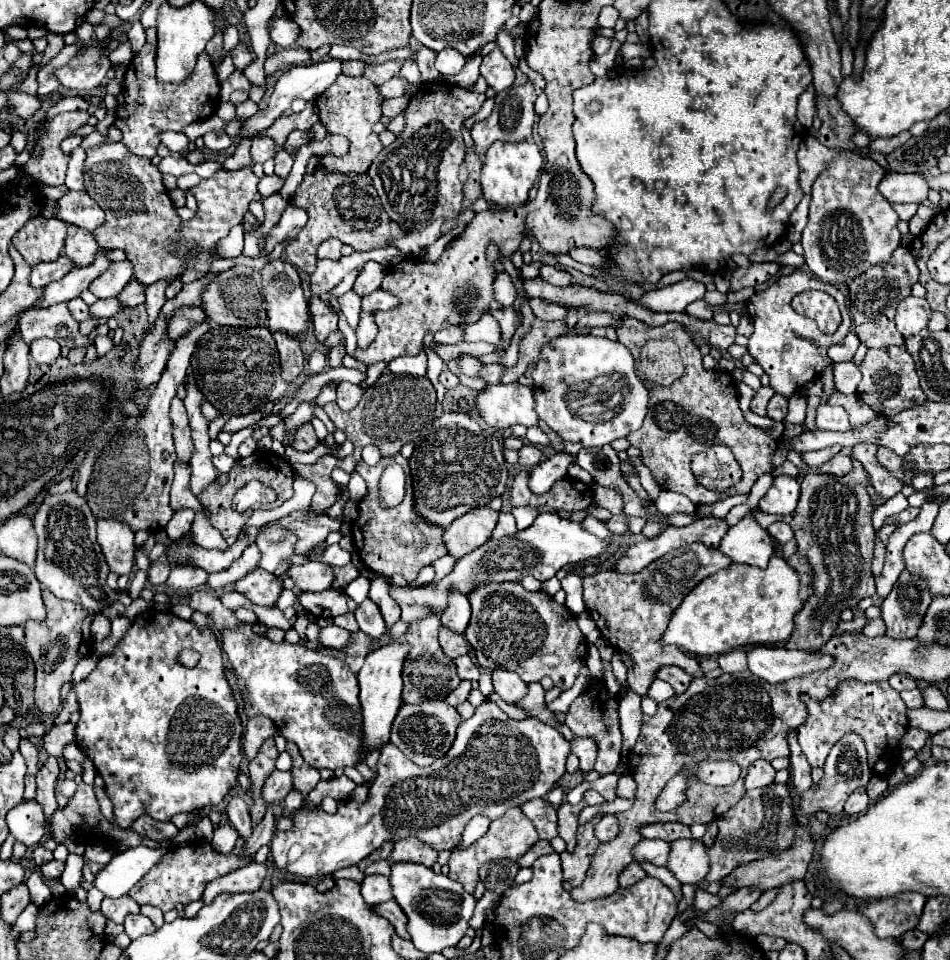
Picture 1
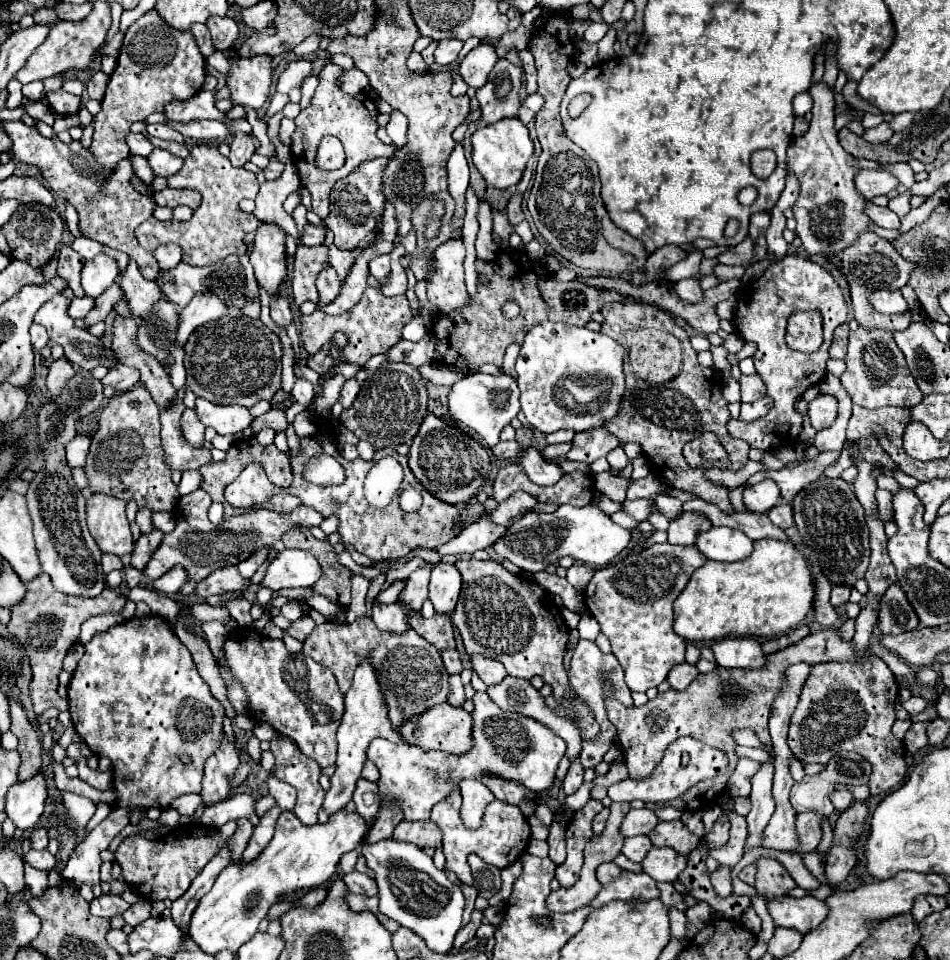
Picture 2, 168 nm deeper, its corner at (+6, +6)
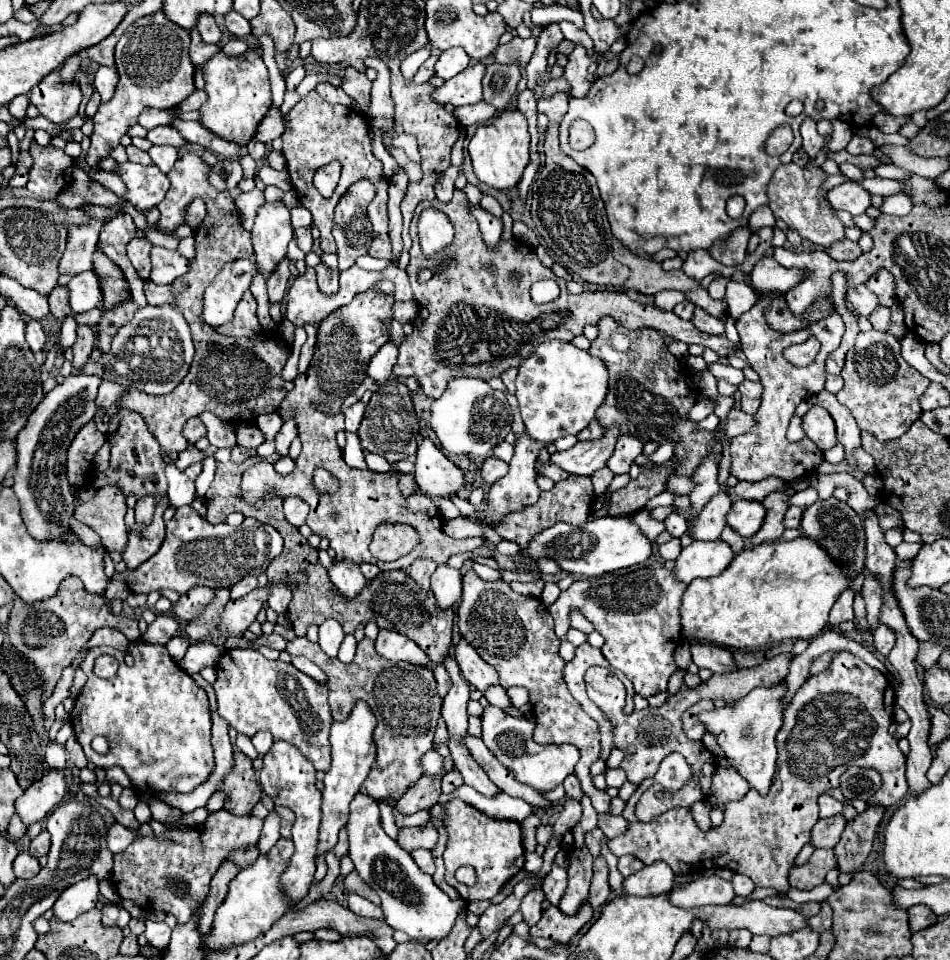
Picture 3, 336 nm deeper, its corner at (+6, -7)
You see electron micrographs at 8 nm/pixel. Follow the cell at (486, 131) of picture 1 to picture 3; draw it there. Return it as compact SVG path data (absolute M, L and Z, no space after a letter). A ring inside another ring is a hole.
M489 63L483 77L483 99L495 105L495 109L503 111L511 103L511 97L515 95L519 79L521 79L519 65Z

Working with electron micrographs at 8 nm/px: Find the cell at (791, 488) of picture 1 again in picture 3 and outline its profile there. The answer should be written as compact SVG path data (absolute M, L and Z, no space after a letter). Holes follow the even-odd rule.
M735 499L731 511L727 513L727 525L741 537L751 537L759 531L759 523L765 519L765 507L757 501Z

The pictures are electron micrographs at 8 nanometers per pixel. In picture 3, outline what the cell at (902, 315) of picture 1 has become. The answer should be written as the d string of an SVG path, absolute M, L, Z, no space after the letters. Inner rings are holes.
M857 285L857 287L849 289L845 299L853 305L857 315L865 315L865 317L869 317L873 313L873 309L879 305L877 297L865 285Z

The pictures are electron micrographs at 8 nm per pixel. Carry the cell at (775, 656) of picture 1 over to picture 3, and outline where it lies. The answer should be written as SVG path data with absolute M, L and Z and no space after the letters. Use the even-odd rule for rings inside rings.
M695 643L695 645L691 645L691 659L697 667L711 669L713 673L735 671L733 655L727 649L715 645L715 643Z

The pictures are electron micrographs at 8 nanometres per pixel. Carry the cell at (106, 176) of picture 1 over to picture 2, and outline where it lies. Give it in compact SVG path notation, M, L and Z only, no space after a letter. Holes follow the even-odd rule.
M3 122L3 130L13 140L13 154L19 160L37 166L41 174L47 178L49 188L77 208L79 230L83 236L129 254L129 258L137 262L141 274L147 280L155 280L155 274L161 268L155 262L153 252L141 248L141 244L137 242L135 228L153 216L153 210L157 208L157 204L153 202L151 196L135 190L133 186L135 170L133 170L131 158L125 158L123 162L119 162L119 166L115 166L115 170L111 172L111 178L107 178L107 186L103 186L103 194L99 194L99 166L95 166L95 160L91 158L91 150L83 148L79 140L73 140L71 144L63 144L57 138L49 140L49 138L43 138L37 132L37 128L29 128L23 122Z

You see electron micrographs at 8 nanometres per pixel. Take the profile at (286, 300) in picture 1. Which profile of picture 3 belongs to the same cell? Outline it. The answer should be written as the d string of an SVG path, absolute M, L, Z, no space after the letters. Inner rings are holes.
M285 201L263 203L257 211L251 233L259 269L263 271L263 275L269 275L287 255L287 245L293 239L291 215Z

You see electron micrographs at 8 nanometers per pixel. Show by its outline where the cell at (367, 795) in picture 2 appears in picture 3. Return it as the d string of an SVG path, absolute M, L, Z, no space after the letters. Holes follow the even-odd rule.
M357 793L351 801L351 813L347 821L349 835L349 857L355 863L355 871L359 877L377 891L381 897L381 909L385 913L387 923L407 933L411 939L427 937L431 941L445 939L459 915L463 911L463 899L449 899L435 883L431 875L425 875L413 861L413 857L399 847L397 841L389 839L381 827L379 805L373 797Z

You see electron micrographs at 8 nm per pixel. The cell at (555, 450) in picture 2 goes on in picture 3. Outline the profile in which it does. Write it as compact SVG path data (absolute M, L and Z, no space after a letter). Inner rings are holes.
M607 427L603 439L579 441L575 447L551 455L551 461L571 475L593 475L595 471L605 467L607 459L613 455L619 437L621 431Z

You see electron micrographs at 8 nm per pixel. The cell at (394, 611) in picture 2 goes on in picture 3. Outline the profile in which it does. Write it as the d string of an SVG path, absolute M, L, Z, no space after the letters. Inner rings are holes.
M379 631L379 637L375 641L377 653L389 661L405 661L419 667L431 667L433 663L423 655L423 651L405 635L397 635L397 631Z

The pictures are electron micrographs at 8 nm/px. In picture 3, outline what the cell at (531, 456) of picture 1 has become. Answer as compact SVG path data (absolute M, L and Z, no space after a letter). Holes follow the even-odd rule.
M487 457L481 465L481 479L485 485L493 485L503 475L507 475L507 471L509 471L509 467L505 461L501 461L497 457Z

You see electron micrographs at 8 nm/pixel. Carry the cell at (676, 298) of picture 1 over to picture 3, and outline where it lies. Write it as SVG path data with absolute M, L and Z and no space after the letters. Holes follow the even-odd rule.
M689 251L687 259L685 259L685 263L683 263L683 271L685 271L689 277L701 281L705 275L709 275L709 273L713 273L713 271L721 271L721 273L725 275L725 273L735 271L735 267L723 267L723 265L717 263L707 251Z

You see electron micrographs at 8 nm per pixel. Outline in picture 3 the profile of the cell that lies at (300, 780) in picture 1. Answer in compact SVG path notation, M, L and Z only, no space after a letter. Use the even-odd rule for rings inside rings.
M273 741L271 749L263 757L263 769L259 771L259 785L261 789L273 799L275 805L289 807L295 813L293 823L293 845L295 853L291 857L291 863L287 871L281 875L281 889L291 899L291 907L295 907L299 901L303 901L309 893L313 873L315 873L315 851L317 851L317 839L319 839L319 821L321 821L321 791L315 787L315 767L311 761L303 757L303 753L293 747L287 741Z

